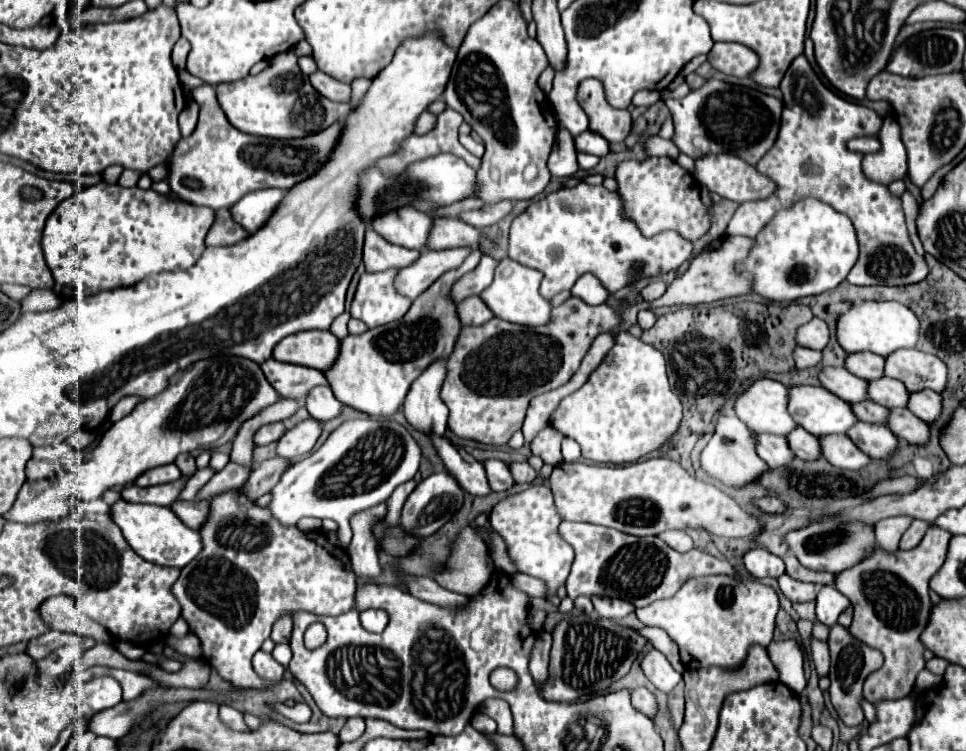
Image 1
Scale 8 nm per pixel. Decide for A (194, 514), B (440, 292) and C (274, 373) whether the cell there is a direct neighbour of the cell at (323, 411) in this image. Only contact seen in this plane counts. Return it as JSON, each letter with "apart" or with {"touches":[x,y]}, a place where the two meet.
{"A":"apart","B":{"touches":[334,395]},"C":{"touches":[314,387]}}

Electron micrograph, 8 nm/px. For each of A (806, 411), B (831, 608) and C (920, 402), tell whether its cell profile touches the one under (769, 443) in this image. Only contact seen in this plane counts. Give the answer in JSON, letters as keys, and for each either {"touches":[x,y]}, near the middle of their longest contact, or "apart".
{"A":"apart","B":"apart","C":"apart"}

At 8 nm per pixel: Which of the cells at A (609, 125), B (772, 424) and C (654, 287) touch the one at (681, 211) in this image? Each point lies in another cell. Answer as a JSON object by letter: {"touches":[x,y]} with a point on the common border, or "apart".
{"A":"apart","B":"apart","C":"apart"}

